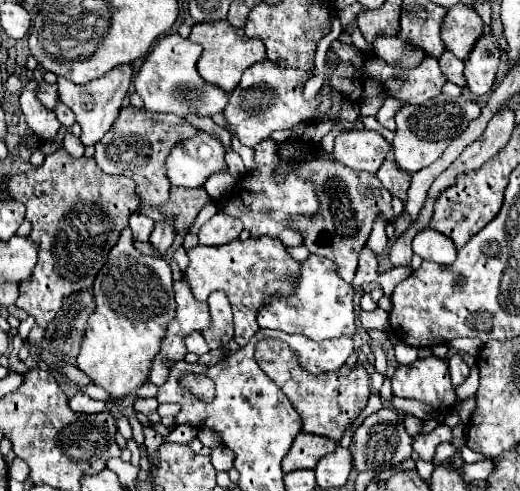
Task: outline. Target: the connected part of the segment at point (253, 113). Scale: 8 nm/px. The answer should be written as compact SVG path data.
M268 59L246 69L240 85L230 95L228 109L224 109L224 117L230 123L230 133L234 133L242 145L254 147L268 139L272 131L290 129L300 121L322 121L318 115L320 99L316 97L314 101L306 101L302 95L306 83L304 77L308 77L308 73L302 73L300 69L280 69Z

